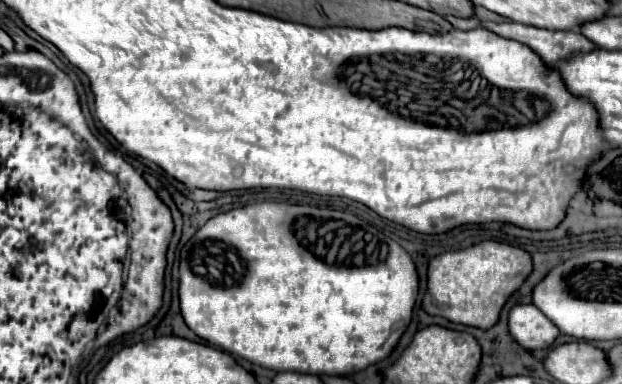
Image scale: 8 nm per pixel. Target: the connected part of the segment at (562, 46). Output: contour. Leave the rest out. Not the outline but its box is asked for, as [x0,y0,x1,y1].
[481,21,595,63]

